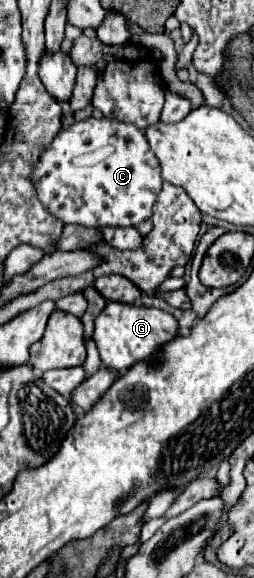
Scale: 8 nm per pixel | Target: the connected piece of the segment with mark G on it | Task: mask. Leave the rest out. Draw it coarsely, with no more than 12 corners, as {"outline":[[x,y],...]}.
{"outline":[[108,302],[94,342],[124,374],[174,340],[172,314]]}

